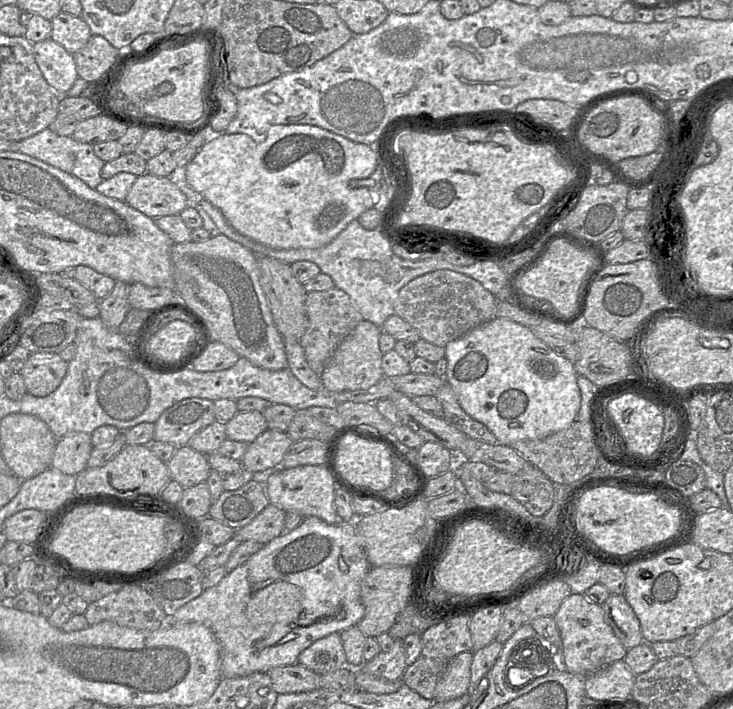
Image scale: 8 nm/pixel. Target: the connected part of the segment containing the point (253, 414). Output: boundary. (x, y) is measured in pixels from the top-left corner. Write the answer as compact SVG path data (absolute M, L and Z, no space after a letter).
M259 411L238 412L225 424L226 439L251 443L268 429L267 422Z

